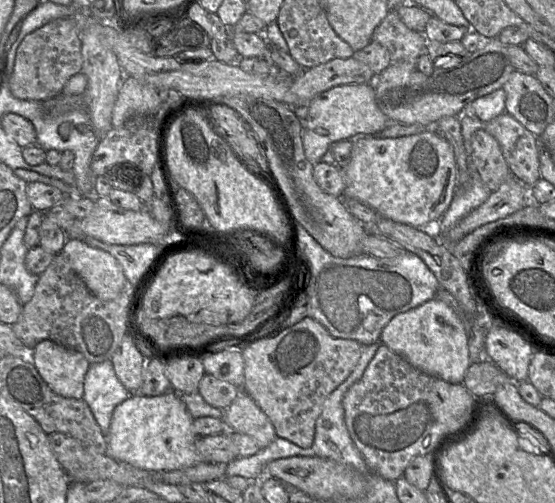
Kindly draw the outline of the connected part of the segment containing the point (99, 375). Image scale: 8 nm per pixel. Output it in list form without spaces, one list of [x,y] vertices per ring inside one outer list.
[[[111,360],[91,363],[84,378],[83,400],[89,406],[106,437],[113,411],[129,397],[129,391],[116,376]]]

